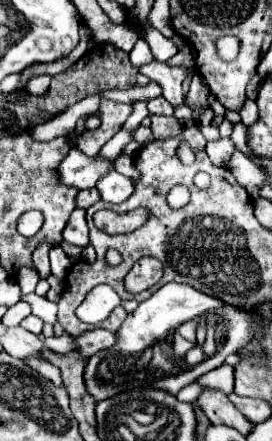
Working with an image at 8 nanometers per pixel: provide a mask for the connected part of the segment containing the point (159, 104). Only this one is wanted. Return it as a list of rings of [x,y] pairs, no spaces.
[[[158,96],[158,98],[152,98],[150,102],[148,102],[148,112],[150,114],[162,114],[162,116],[172,116],[174,114],[174,108],[162,98],[162,96]]]

